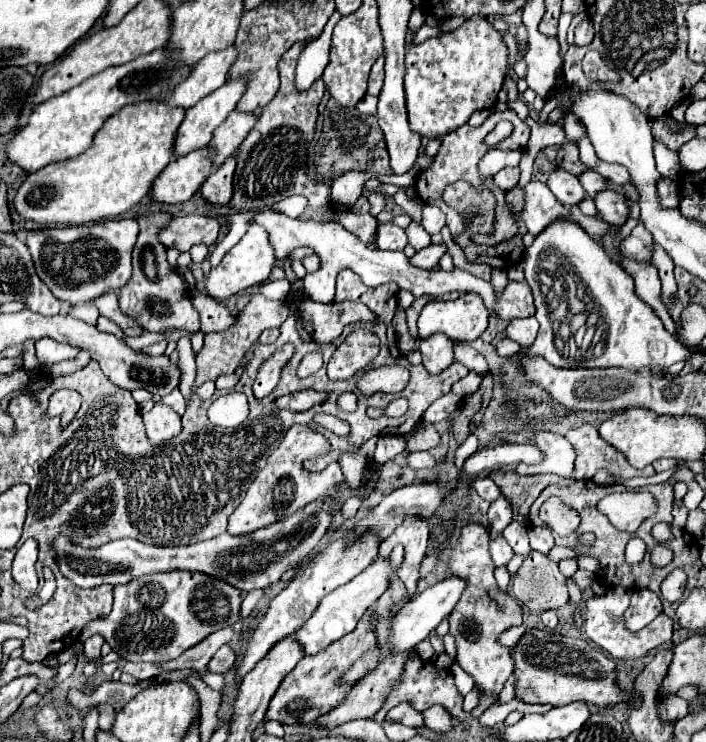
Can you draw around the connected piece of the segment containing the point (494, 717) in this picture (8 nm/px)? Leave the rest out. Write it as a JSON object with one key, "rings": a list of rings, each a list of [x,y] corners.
{"rings":[[[513,698],[511,702],[507,702],[507,704],[495,704],[495,706],[491,706],[491,708],[487,708],[483,714],[481,714],[481,718],[479,718],[479,722],[483,724],[483,726],[495,726],[495,724],[503,724],[503,720],[507,718],[507,714],[509,712],[513,712],[513,710],[517,710],[517,712],[521,712],[521,714],[531,714],[531,712],[549,712],[553,706],[539,706],[539,704],[525,704],[523,700],[517,700],[517,698]]]}

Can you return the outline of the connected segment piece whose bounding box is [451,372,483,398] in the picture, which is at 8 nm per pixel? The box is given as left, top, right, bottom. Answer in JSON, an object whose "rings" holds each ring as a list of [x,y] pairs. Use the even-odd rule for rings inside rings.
{"rings":[[[469,372],[465,378],[457,380],[453,386],[451,386],[451,392],[455,392],[459,398],[465,398],[465,396],[471,396],[473,392],[477,392],[477,386],[481,382],[481,374],[475,374],[475,372]]]}

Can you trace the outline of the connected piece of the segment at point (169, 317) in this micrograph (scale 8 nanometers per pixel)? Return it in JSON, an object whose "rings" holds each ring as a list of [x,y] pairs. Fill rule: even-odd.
{"rings":[[[155,212],[137,218],[141,232],[137,238],[137,246],[133,248],[133,276],[123,288],[119,288],[119,308],[127,316],[135,318],[149,332],[161,332],[163,328],[183,328],[187,332],[197,332],[199,316],[191,306],[189,290],[181,274],[175,268],[171,270],[165,256],[167,248],[159,244],[159,232],[171,220],[173,216],[167,212]]]}

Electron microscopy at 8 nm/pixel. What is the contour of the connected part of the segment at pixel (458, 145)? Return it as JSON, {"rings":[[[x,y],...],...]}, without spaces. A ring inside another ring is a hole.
{"rings":[[[505,110],[505,112],[495,112],[495,114],[491,114],[479,128],[471,128],[471,126],[461,126],[461,128],[457,128],[455,132],[449,132],[447,134],[447,142],[443,142],[441,144],[441,150],[437,152],[437,158],[435,158],[435,162],[433,162],[433,166],[429,168],[429,170],[425,170],[423,172],[423,176],[425,176],[425,182],[427,182],[427,186],[417,186],[417,194],[419,194],[419,198],[425,202],[425,204],[435,204],[435,206],[439,206],[441,210],[443,210],[443,214],[447,216],[447,226],[449,226],[449,230],[451,230],[451,234],[453,236],[459,236],[461,232],[463,232],[463,220],[461,220],[461,216],[455,212],[455,210],[451,210],[449,206],[445,206],[443,202],[441,202],[441,192],[443,192],[443,188],[449,184],[449,182],[455,182],[455,180],[467,180],[467,182],[479,182],[479,172],[477,172],[477,162],[479,162],[479,158],[487,152],[487,144],[485,144],[485,136],[495,128],[495,124],[499,122],[499,120],[509,120],[511,124],[513,124],[513,132],[511,132],[511,136],[507,136],[505,140],[501,140],[497,146],[499,148],[503,148],[503,150],[515,150],[515,148],[525,148],[527,146],[527,140],[529,140],[529,134],[531,134],[531,128],[525,124],[525,120],[521,120],[519,116],[517,116],[517,112],[515,110]]]}

